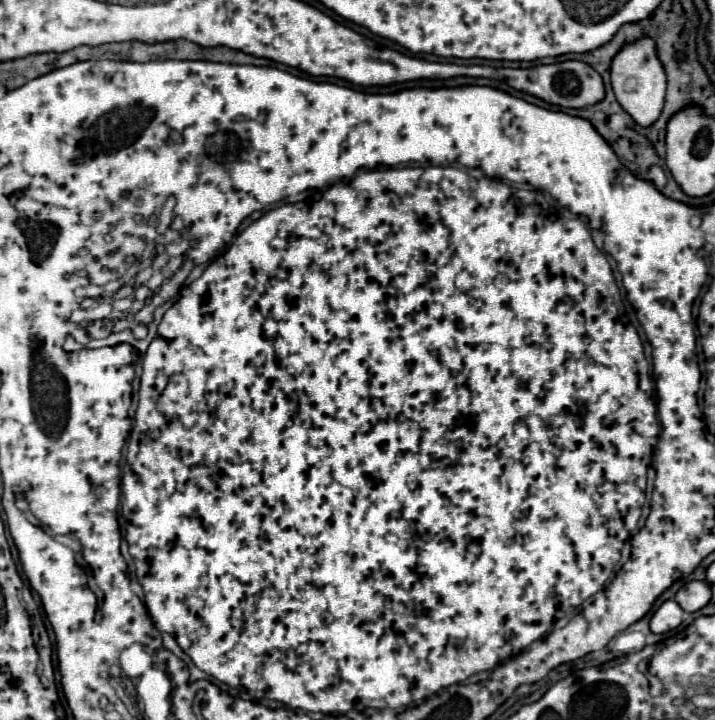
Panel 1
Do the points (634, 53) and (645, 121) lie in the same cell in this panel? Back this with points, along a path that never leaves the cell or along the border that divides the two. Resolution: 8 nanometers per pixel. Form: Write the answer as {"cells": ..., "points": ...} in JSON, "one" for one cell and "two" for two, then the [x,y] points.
{"cells":"one","points":[[647,85]]}

